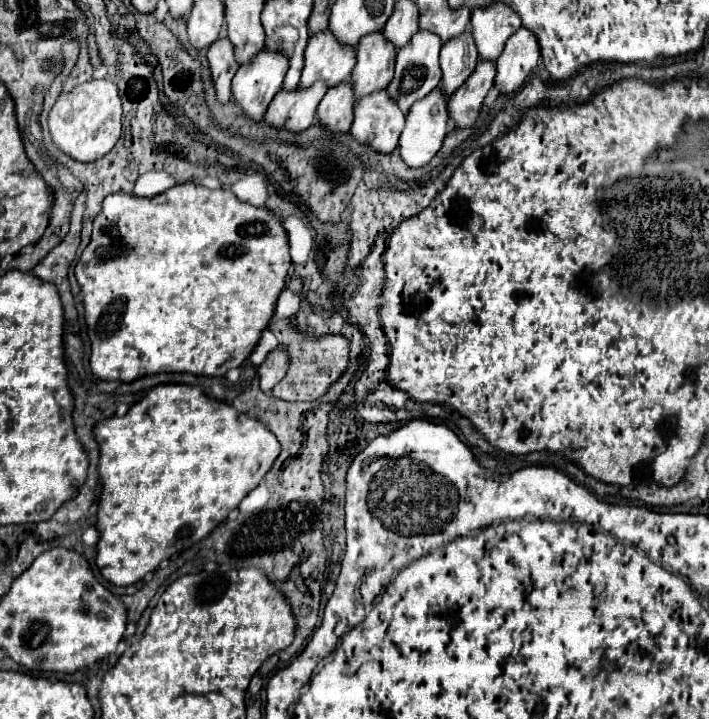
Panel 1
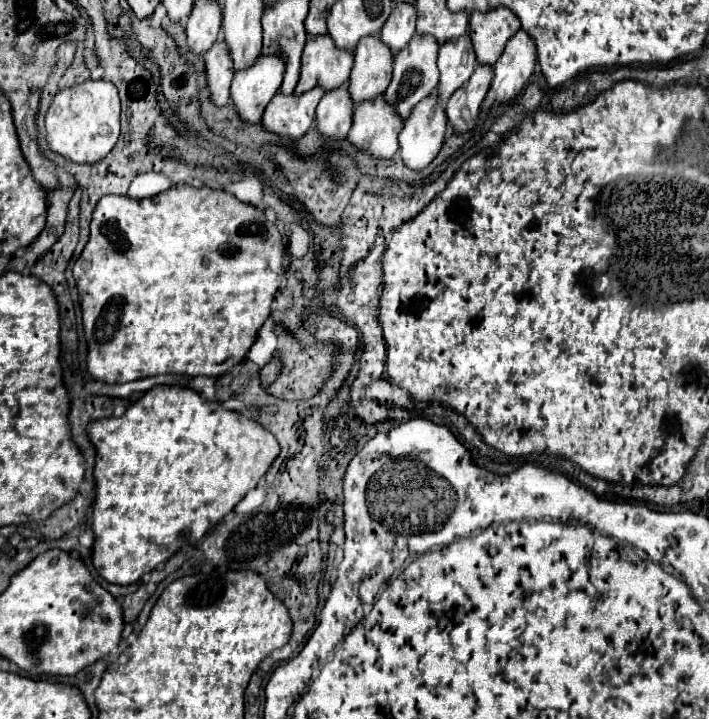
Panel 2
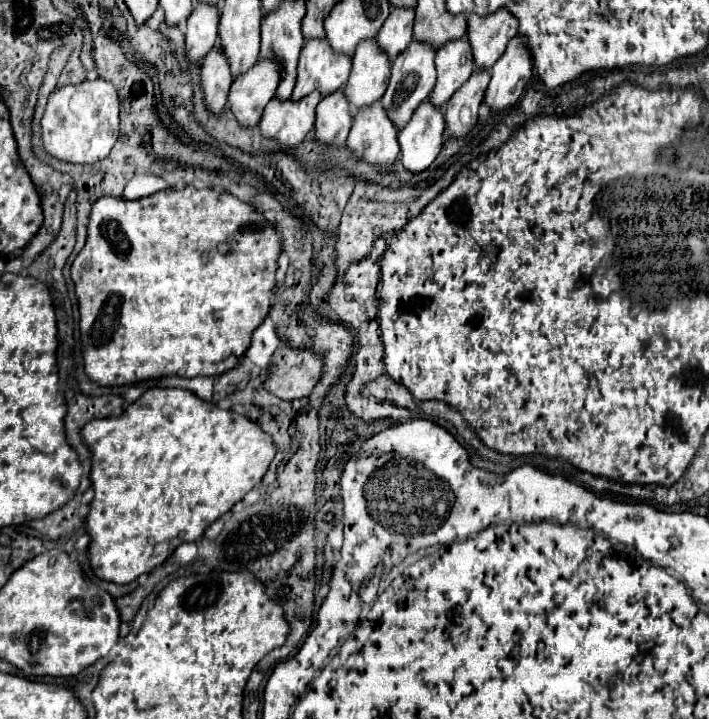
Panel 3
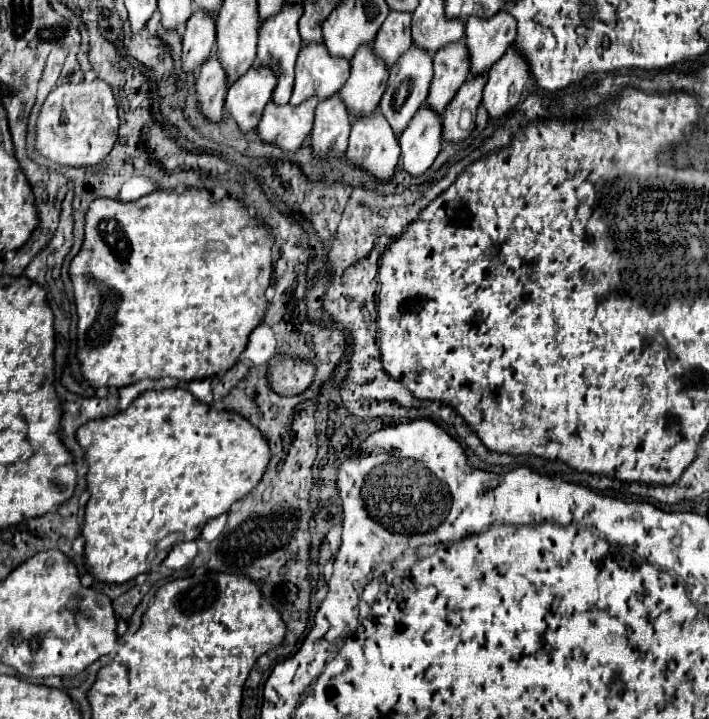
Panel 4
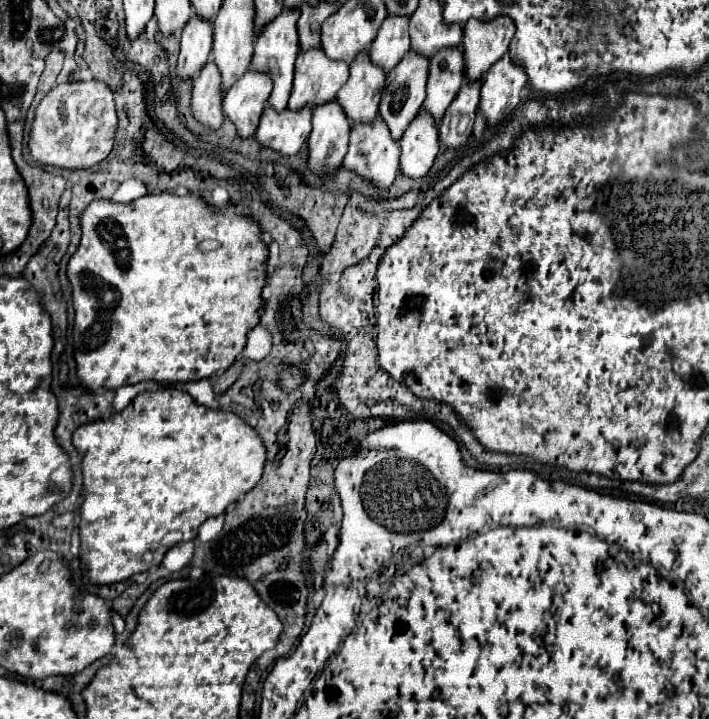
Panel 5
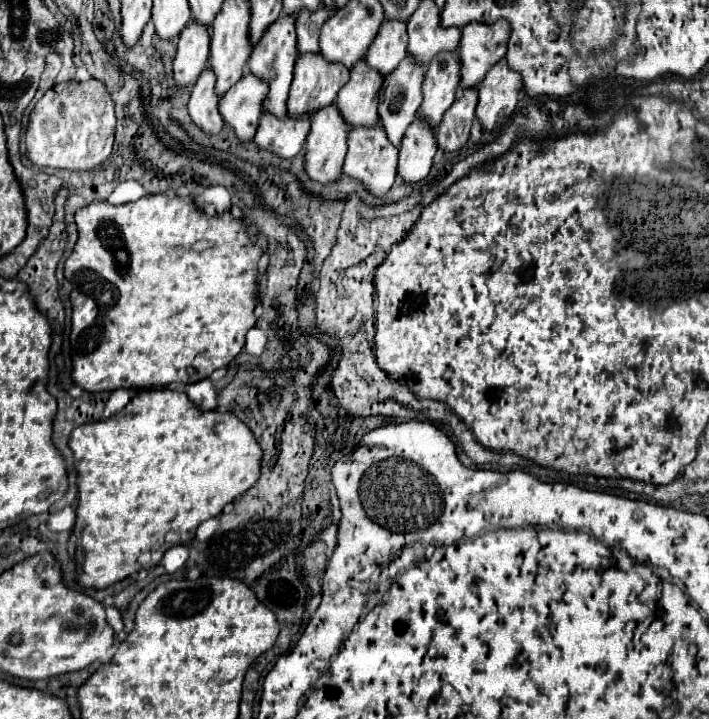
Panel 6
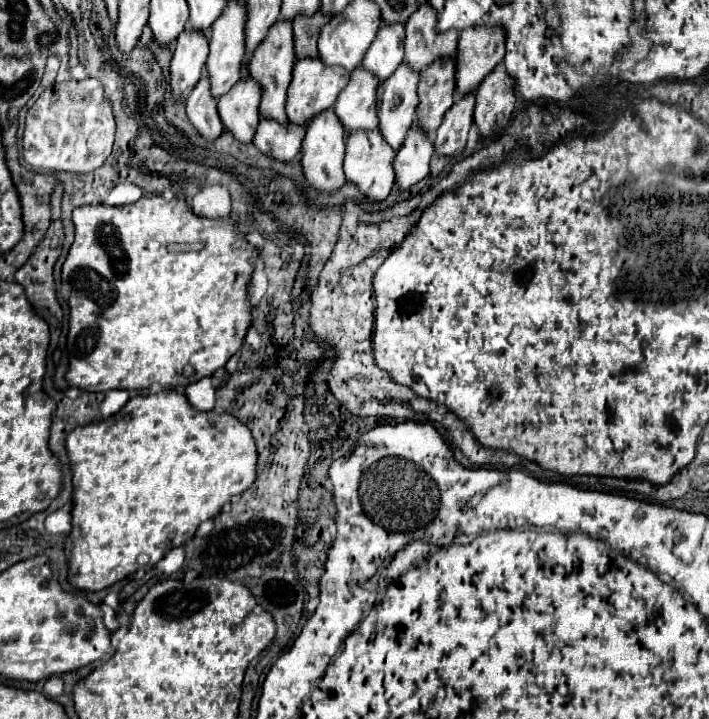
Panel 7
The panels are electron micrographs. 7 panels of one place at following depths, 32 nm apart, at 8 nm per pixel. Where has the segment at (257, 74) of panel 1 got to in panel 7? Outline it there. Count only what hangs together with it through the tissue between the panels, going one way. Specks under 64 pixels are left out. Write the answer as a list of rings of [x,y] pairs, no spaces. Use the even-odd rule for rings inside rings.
[[[248,76],[234,84],[230,92],[226,92],[218,100],[218,114],[228,130],[240,144],[250,144],[258,126],[258,104],[260,104],[260,88]]]

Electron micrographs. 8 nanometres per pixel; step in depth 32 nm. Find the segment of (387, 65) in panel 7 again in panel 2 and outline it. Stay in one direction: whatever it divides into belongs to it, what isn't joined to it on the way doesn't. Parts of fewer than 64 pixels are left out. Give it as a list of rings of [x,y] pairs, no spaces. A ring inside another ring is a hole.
[[[394,4],[392,16],[388,16],[384,28],[380,30],[380,40],[390,48],[392,54],[398,54],[414,36],[414,26],[416,8],[412,4]]]

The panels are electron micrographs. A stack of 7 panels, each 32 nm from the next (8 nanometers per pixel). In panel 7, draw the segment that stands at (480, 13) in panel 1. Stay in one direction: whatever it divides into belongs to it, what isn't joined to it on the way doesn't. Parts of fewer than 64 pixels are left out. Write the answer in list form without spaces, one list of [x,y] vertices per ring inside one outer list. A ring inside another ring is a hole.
[[[468,28],[460,32],[456,50],[456,92],[474,92],[504,58],[504,32],[500,28]]]

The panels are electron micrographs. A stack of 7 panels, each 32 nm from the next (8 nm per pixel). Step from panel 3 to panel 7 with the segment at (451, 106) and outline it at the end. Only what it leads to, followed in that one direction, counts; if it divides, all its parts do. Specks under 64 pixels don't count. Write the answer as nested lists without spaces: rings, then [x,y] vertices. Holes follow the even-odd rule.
[[[474,94],[460,96],[452,108],[444,114],[444,122],[436,130],[434,150],[440,156],[450,156],[462,152],[466,146],[468,130],[472,126],[472,110],[474,110]]]

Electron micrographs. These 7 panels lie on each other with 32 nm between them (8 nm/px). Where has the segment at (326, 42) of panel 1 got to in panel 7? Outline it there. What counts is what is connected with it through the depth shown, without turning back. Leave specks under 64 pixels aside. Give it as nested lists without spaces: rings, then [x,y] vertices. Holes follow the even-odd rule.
[[[296,60],[294,64],[294,76],[288,86],[288,98],[286,98],[286,114],[290,124],[308,124],[314,116],[334,106],[338,94],[346,88],[350,80],[350,72],[344,68],[328,68],[320,64],[320,60]]]

